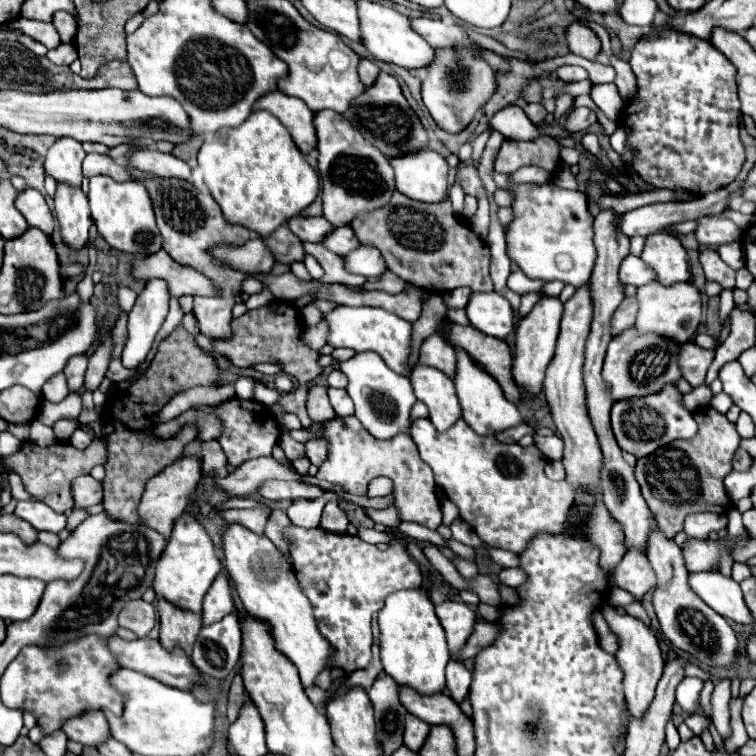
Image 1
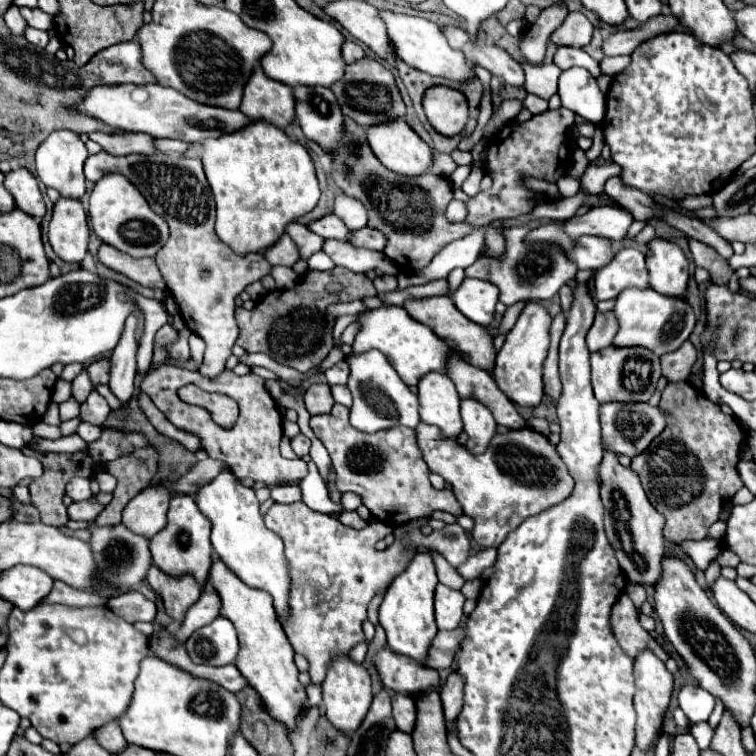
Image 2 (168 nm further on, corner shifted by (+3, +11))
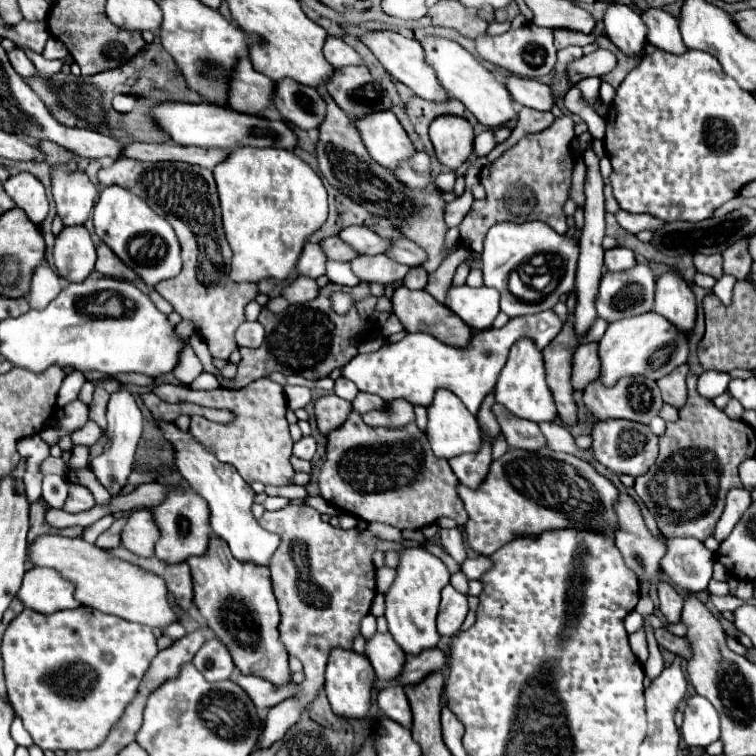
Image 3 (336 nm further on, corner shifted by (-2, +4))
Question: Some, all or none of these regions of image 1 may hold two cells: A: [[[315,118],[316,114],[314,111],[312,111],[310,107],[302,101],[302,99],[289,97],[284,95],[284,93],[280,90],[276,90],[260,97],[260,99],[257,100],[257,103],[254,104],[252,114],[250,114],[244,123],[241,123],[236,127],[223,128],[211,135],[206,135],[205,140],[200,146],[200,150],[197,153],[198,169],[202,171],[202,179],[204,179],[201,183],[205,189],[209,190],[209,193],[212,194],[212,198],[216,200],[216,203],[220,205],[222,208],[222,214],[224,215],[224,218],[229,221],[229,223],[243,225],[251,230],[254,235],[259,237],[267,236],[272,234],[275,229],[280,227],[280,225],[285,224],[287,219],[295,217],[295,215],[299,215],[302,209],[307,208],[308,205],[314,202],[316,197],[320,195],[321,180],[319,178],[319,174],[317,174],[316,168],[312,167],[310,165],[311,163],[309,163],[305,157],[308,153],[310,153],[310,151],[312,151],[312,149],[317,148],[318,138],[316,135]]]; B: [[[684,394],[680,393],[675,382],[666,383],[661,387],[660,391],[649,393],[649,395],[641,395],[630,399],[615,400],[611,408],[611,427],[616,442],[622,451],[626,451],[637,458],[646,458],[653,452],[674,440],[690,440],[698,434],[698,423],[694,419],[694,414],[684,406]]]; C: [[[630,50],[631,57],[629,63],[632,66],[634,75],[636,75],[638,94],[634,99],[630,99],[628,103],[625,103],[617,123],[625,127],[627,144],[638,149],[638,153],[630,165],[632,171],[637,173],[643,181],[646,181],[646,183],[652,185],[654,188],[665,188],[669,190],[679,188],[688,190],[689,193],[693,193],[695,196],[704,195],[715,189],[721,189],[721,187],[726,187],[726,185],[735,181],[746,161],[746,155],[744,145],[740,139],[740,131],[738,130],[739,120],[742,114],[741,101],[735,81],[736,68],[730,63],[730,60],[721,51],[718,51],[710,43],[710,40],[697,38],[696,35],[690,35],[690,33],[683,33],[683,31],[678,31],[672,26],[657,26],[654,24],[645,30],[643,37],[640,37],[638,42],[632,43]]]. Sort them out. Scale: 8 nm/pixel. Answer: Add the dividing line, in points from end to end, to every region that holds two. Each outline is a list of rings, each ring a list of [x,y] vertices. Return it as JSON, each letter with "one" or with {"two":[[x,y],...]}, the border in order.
{"A":{"two":[[253,111],[264,109],[273,114],[287,130],[293,143],[304,156]]},"B":"one","C":"one"}

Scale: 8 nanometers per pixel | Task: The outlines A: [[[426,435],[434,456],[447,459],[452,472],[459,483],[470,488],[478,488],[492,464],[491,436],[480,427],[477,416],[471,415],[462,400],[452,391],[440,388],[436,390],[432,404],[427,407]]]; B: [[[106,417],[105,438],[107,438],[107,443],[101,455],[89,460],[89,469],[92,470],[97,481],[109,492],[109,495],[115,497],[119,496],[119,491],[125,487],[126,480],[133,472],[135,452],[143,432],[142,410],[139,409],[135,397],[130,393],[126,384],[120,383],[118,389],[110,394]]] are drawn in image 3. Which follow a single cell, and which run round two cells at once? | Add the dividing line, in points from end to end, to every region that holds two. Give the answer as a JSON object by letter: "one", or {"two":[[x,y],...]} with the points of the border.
{"A":{"two":[[482,429],[480,431],[480,448],[478,450],[474,453],[457,454],[448,460]]},"B":"one"}

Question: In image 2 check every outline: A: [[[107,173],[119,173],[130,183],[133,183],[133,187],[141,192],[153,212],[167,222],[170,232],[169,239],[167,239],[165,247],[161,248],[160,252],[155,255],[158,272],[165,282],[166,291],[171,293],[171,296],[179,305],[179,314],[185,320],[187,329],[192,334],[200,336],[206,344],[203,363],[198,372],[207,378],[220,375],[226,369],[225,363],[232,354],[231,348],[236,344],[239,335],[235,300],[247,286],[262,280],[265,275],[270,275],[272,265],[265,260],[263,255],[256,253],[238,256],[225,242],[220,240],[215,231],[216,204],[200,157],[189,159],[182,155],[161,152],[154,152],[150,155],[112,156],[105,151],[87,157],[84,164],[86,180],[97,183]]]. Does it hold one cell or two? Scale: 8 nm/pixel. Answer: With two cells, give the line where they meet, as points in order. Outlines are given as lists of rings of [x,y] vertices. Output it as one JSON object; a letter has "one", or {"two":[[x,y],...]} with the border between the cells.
{"A":"one"}

